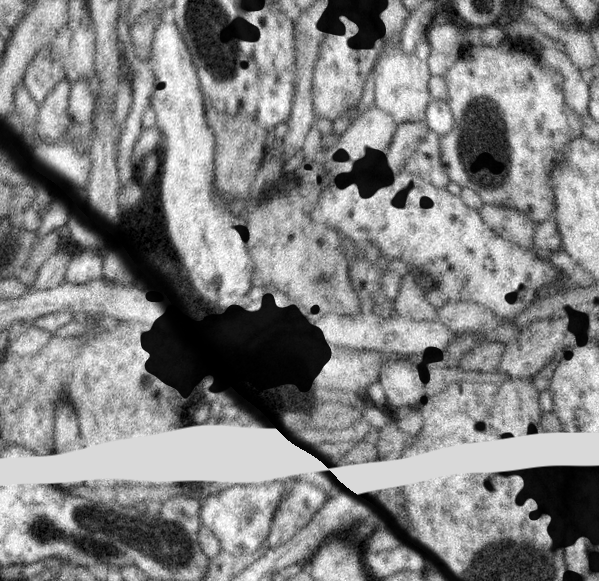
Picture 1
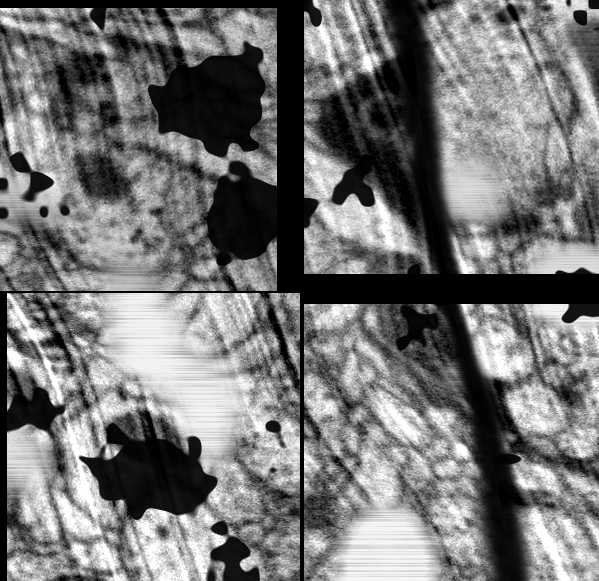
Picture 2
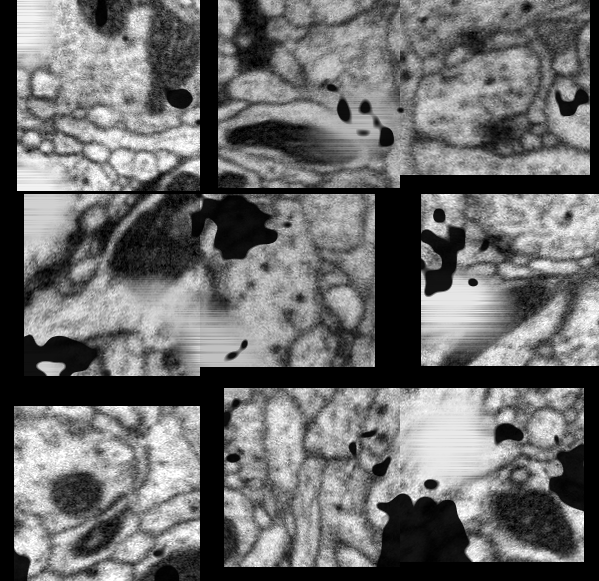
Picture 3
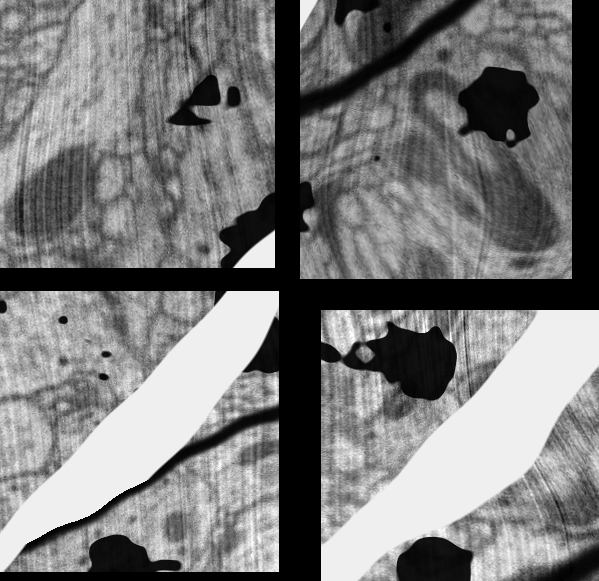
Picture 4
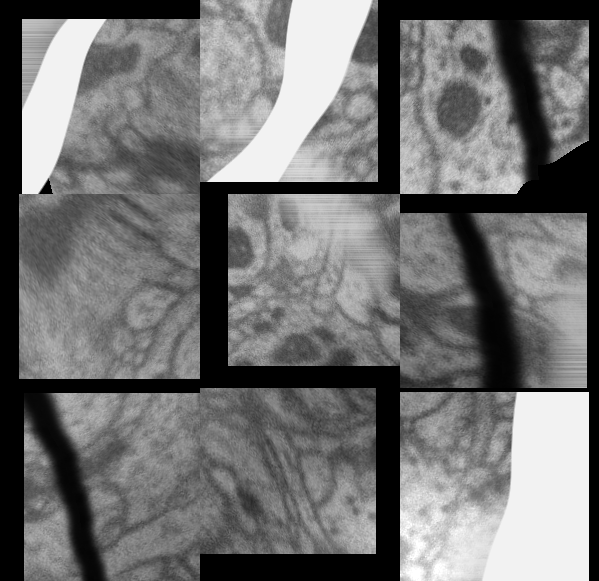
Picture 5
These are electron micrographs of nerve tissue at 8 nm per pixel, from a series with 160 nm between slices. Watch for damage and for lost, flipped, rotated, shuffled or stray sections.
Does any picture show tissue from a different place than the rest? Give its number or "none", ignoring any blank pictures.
none

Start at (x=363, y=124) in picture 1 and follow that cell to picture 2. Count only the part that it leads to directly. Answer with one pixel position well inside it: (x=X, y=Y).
(x=228, y=312)

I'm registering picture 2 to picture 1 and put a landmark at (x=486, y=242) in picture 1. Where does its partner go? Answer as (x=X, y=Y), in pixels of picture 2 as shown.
(x=264, y=468)

